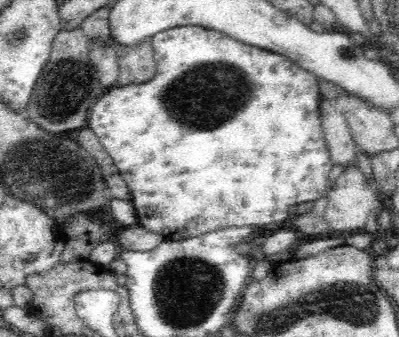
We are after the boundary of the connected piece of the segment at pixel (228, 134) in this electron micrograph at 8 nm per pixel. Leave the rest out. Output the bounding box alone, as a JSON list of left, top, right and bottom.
[88,26,334,240]

